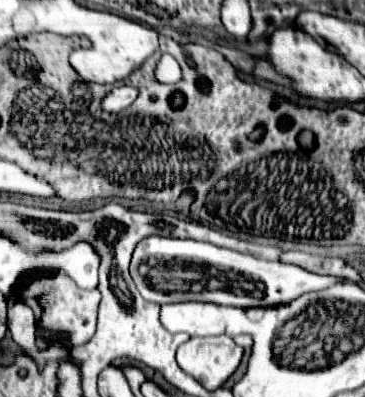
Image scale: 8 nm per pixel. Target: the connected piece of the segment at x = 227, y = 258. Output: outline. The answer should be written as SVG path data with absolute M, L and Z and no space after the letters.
M145 237L133 251L131 277L143 295L153 303L209 301L233 307L271 307L285 305L309 293L333 287L345 279L333 275L315 275L303 267L279 261L263 261L211 243L169 237Z

